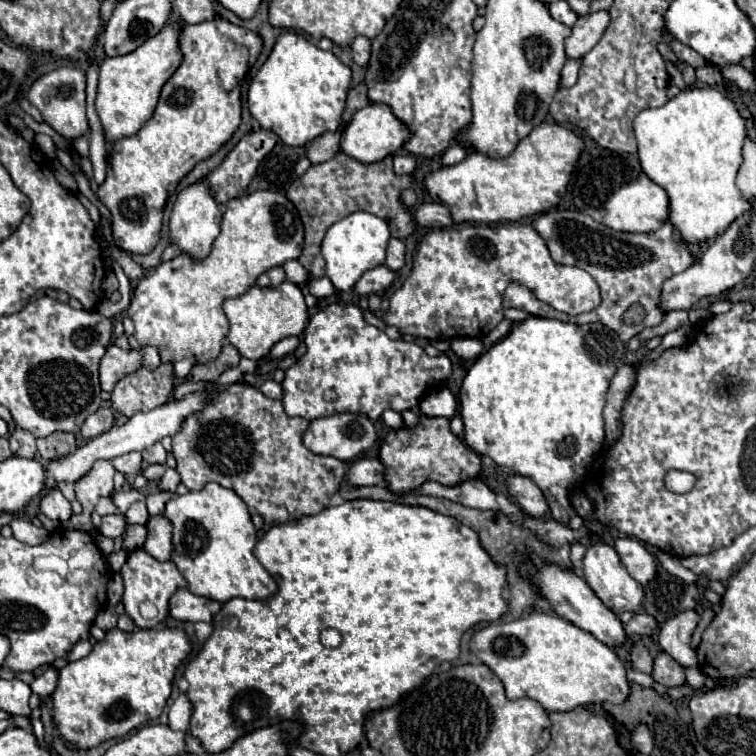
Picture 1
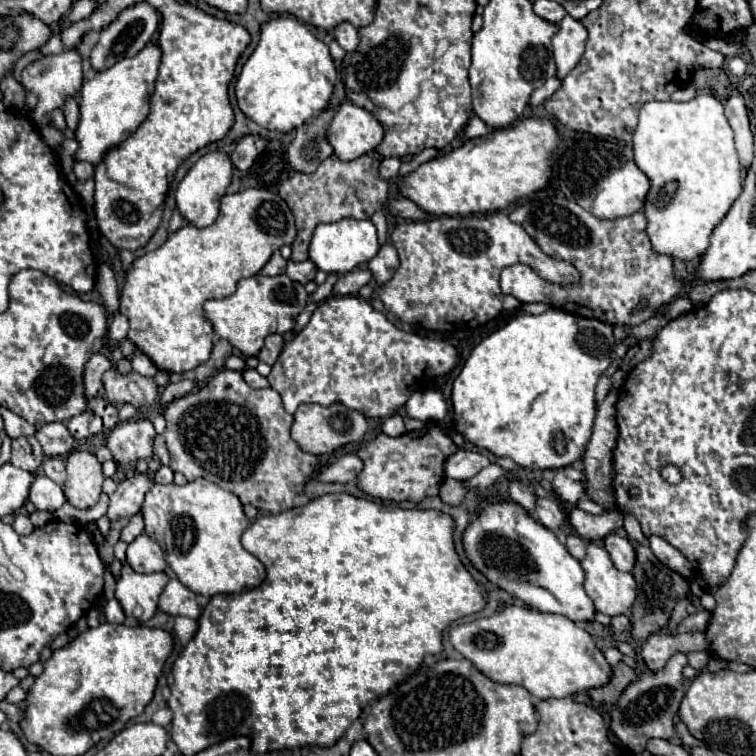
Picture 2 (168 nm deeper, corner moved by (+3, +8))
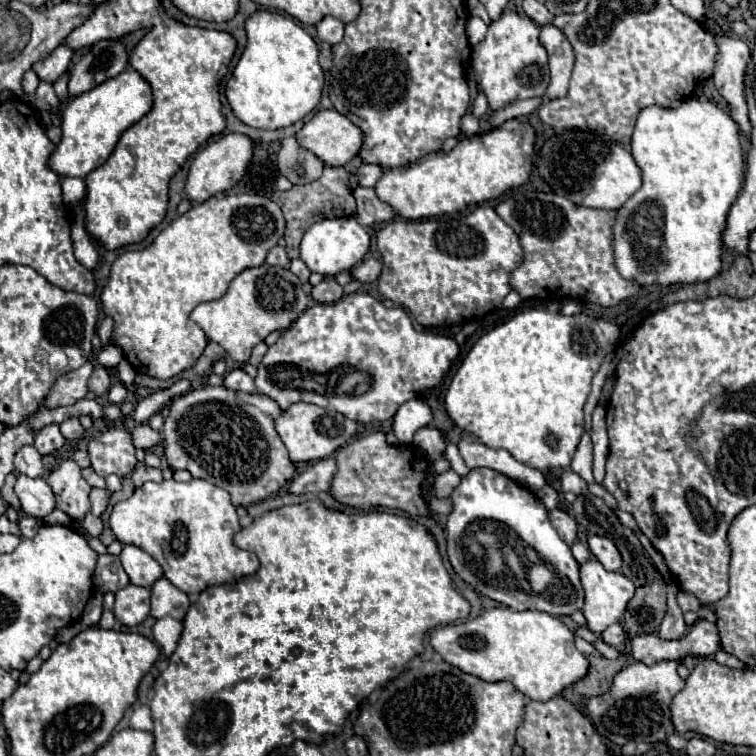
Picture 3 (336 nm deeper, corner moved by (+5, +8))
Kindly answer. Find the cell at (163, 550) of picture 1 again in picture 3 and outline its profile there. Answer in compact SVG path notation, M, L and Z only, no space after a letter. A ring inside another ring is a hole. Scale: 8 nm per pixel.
M126 544L120 552L120 562L130 576L130 582L136 586L150 588L160 576L162 576L162 566L144 550Z

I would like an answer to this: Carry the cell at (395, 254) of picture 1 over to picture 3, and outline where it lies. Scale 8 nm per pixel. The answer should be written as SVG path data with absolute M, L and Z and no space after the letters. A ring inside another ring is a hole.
M366 258L364 262L356 264L350 274L352 274L354 280L358 280L358 282L362 282L362 284L368 284L368 282L374 282L374 280L380 276L380 272L382 272L380 260L376 260L376 258Z

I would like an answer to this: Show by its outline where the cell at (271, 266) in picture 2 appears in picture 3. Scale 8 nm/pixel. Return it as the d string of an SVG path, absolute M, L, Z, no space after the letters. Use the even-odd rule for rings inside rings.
M274 246L270 252L268 252L268 258L266 262L270 266L282 266L282 268L288 268L290 266L290 260L286 256L286 250L282 246Z

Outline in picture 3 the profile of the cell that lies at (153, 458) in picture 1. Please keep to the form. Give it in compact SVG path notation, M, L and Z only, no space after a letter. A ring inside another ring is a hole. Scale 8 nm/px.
M110 428L98 436L94 436L88 442L88 454L90 462L96 474L108 476L116 474L120 478L132 474L136 466L136 456L134 456L134 444L130 438L128 430L118 430Z

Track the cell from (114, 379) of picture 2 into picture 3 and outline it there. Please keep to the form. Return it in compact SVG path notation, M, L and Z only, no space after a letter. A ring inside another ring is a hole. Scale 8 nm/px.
M100 364L94 366L92 370L92 376L88 378L88 390L94 394L94 396L106 396L108 390L110 390L110 376L108 376L108 370Z

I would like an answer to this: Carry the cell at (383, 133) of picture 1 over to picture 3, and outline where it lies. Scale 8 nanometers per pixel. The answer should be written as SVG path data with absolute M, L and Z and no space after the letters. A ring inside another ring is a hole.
M320 110L312 116L312 120L308 124L304 124L296 132L296 142L304 150L310 150L316 158L320 158L324 166L332 168L332 166L344 166L360 152L362 142L364 142L364 134L358 126L354 126L346 116L338 114L336 110Z

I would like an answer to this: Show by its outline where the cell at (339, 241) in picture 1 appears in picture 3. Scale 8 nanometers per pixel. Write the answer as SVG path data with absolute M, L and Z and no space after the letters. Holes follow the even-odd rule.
M344 216L314 224L300 242L300 258L312 272L318 272L322 276L334 276L338 272L346 272L352 266L356 266L366 256L368 248L370 236L366 234L366 230L356 222L354 216Z

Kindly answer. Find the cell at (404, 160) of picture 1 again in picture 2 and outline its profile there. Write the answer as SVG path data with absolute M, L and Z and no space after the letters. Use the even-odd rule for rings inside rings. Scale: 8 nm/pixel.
M384 158L382 164L380 164L380 176L384 180L390 180L390 178L396 178L398 176L398 170L400 170L400 158Z

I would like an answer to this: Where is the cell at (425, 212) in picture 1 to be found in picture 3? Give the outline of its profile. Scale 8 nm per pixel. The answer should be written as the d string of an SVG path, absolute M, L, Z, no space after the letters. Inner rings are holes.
M356 188L352 194L356 198L356 216L354 218L362 226L390 222L396 218L396 212L376 196L374 188Z

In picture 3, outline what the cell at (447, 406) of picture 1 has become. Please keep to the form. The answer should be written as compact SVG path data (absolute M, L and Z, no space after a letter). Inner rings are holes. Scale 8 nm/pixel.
M414 398L398 408L398 412L392 418L392 430L400 446L410 446L414 432L428 426L430 422L432 422L430 406L424 400Z

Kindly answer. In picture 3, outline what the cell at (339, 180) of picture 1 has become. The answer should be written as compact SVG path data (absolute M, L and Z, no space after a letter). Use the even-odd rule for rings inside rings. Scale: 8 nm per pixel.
M326 168L324 174L310 182L310 184L304 184L304 186L292 186L288 192L274 192L272 194L272 200L280 206L280 210L284 212L284 218L286 218L286 232L284 232L284 238L286 238L286 250L288 250L288 258L294 260L298 258L298 252L300 252L300 240L304 236L304 232L316 224L322 216L328 216L328 218L338 218L338 216L352 216L354 210L356 210L356 204L354 204L354 196L348 188L348 172L344 168Z

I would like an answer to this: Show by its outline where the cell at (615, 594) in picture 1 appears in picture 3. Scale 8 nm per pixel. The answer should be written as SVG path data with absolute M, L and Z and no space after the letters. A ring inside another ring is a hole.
M588 560L586 564L580 566L580 582L584 588L584 606L582 614L586 618L586 626L594 632L600 634L604 632L612 622L620 622L628 600L634 594L634 584L622 574L622 572L608 572L598 560Z

